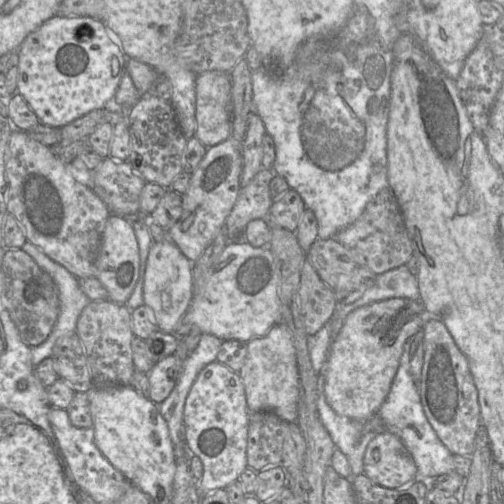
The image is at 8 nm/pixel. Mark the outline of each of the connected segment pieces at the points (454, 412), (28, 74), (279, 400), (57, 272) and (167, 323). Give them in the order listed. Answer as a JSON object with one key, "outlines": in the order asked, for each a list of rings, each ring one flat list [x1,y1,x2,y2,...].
{"outlines":[[[427,320,423,333,424,363,419,382,423,411,438,438,452,454,472,456,481,425,481,411,467,358,442,321]],[[56,14,30,33,18,48,17,93,43,125,61,128,96,109,109,107,126,71,122,50,110,39,101,20,89,16]],[[284,322,276,323,264,336,246,343,247,354,238,374,245,388,249,412,269,411,288,423,297,423,300,379,289,327]],[[26,241,21,249,52,277,59,295,59,314,51,333,44,342,30,348,32,363,37,366,52,355,53,347,60,337,76,332,78,318,91,301,80,289,78,278,49,258,39,247]],[[170,240,153,242,150,247,146,261,143,298,144,304,152,310,155,324,162,332,174,333,190,306,193,297,192,264]]]}

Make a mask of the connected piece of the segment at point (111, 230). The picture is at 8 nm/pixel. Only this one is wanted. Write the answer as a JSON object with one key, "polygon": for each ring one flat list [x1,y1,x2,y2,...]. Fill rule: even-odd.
{"polygon":[[111,214,106,221,101,244,96,256,95,278,108,292,109,300,126,304,139,278,139,247,132,224,128,218]]}

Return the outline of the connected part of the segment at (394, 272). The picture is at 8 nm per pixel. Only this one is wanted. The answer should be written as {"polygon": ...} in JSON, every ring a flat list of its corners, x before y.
{"polygon":[[406,264,378,274,374,284,356,301,337,305,332,318,331,340,336,340,339,327,350,312,389,298,420,299,417,276,410,272]]}

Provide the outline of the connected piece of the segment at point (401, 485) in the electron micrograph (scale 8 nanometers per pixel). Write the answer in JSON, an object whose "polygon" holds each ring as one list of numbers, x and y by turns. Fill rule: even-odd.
{"polygon":[[382,432,367,445,364,454,364,474,375,484,390,489,405,489,417,477,413,456,400,438]]}

